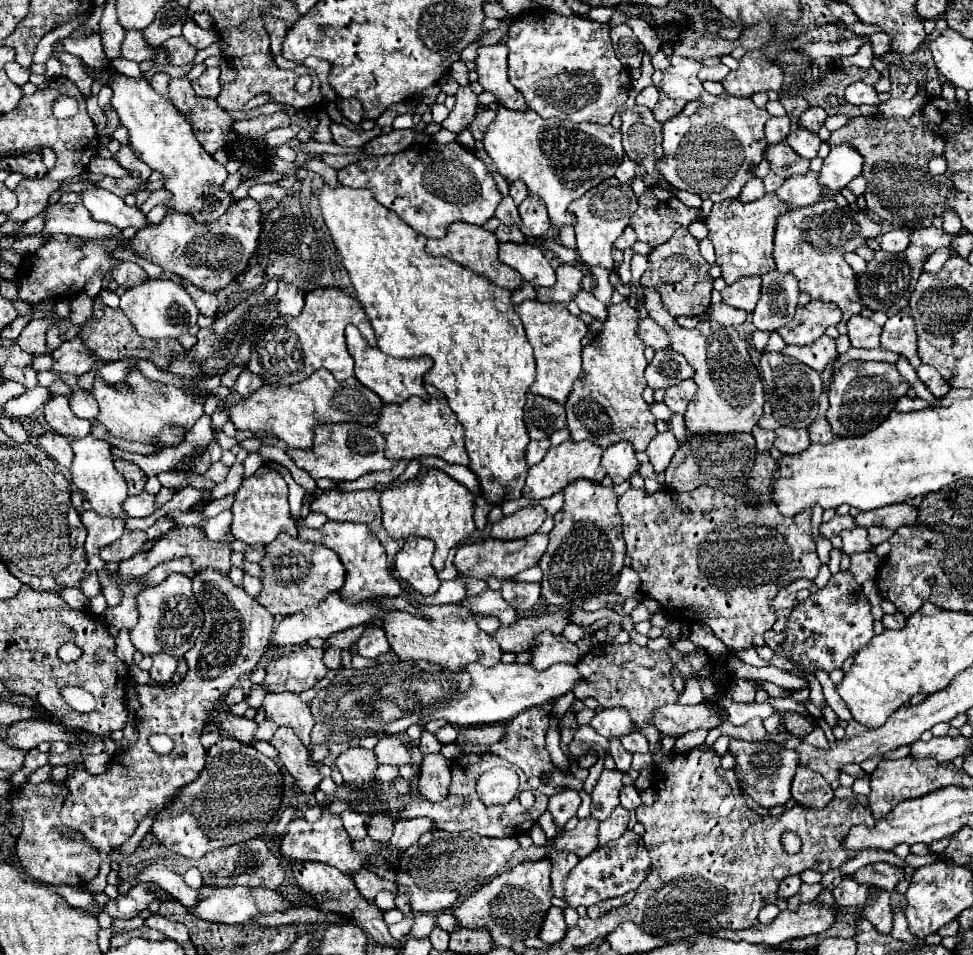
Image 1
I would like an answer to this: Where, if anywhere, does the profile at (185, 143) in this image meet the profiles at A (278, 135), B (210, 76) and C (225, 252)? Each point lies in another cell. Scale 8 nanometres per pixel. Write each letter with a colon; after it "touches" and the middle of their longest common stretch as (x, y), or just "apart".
A: apart
B: apart
C: touches (180, 211)

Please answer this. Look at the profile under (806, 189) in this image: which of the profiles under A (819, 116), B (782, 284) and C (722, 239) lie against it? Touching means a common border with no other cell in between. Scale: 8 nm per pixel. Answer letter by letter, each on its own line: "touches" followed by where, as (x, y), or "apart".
A: apart
B: apart
C: touches (782, 199)

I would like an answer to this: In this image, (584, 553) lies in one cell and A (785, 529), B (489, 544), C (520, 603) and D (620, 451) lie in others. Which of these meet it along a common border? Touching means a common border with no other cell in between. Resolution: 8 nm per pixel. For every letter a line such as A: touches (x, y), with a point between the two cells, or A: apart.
A: touches (622, 520)
B: touches (545, 549)
C: touches (540, 590)
D: touches (621, 482)

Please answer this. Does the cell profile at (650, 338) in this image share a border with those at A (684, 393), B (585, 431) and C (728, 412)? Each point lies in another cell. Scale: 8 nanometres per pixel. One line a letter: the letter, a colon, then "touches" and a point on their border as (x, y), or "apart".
A: apart
B: touches (638, 335)
C: touches (662, 329)

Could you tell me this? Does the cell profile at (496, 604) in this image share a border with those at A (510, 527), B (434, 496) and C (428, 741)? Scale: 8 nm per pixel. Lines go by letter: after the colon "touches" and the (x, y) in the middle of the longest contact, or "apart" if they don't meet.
A: apart
B: apart
C: apart

